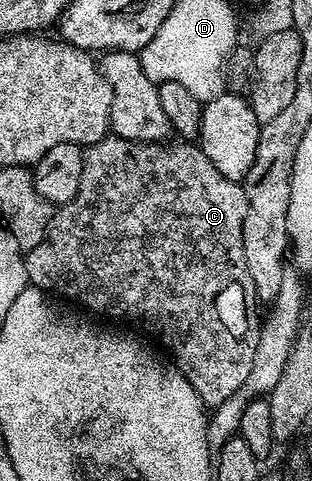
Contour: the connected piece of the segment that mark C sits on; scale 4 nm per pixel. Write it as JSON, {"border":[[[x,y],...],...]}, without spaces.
{"border":[[[109,134],[102,141],[87,148],[84,151],[82,185],[78,185],[78,193],[69,203],[59,204],[53,210],[52,220],[49,221],[46,229],[46,237],[41,243],[34,245],[32,251],[24,255],[24,268],[31,286],[38,287],[41,291],[55,293],[57,296],[65,295],[60,297],[65,300],[73,299],[73,301],[68,300],[73,304],[81,303],[81,305],[76,304],[81,308],[89,307],[84,309],[91,312],[93,316],[109,315],[112,319],[121,319],[124,322],[121,324],[131,325],[133,328],[141,327],[136,329],[143,332],[145,336],[153,335],[165,347],[163,350],[170,356],[176,368],[184,374],[186,381],[194,385],[194,393],[198,393],[201,401],[213,409],[222,405],[228,397],[233,396],[249,376],[262,326],[262,313],[260,315],[261,308],[256,298],[254,277],[250,275],[250,269],[246,267],[246,253],[242,245],[242,225],[246,217],[248,198],[240,183],[230,181],[230,177],[222,177],[222,173],[214,169],[210,157],[202,153],[199,145],[189,145],[184,141],[177,144],[177,147],[168,147],[169,145],[159,143],[135,143],[129,139],[123,139],[120,135]]]}

